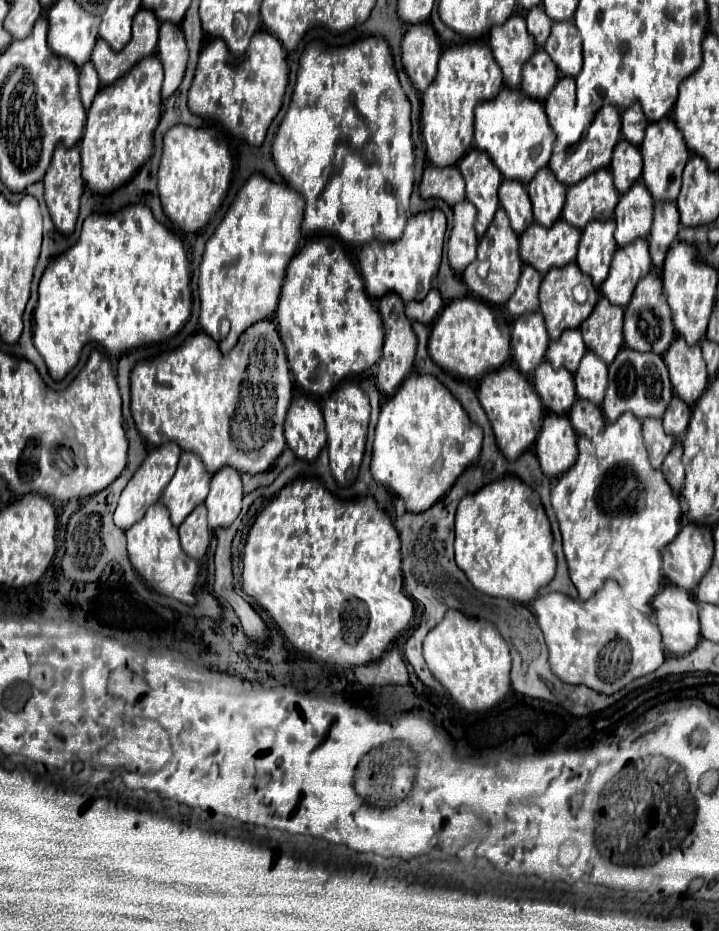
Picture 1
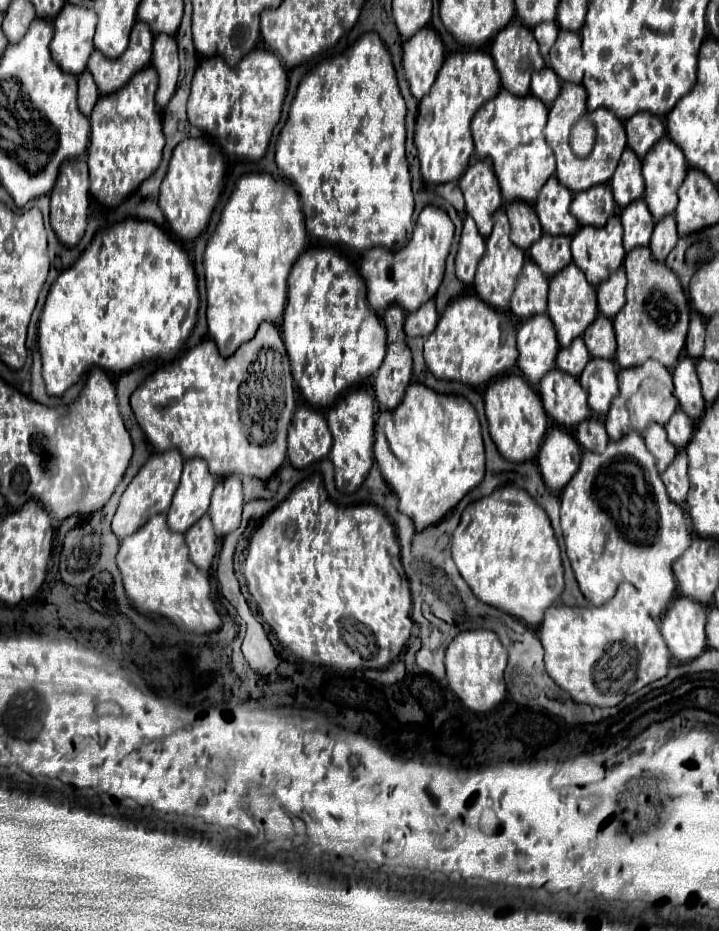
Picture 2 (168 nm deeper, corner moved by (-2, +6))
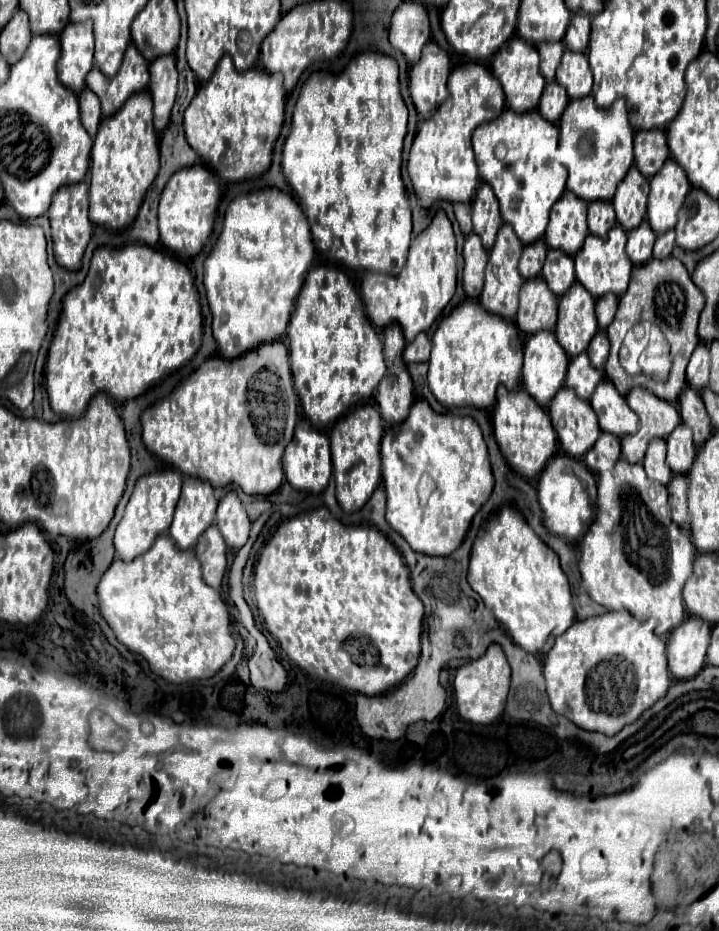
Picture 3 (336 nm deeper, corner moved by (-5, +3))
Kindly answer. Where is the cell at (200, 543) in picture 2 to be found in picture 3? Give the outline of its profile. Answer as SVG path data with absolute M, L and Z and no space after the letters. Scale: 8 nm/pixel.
M216 525L204 531L194 551L202 565L204 581L214 589L220 589L224 573L226 573L226 543L220 531L216 529Z

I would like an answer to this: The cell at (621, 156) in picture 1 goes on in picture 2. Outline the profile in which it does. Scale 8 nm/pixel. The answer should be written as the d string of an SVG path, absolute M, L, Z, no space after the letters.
M631 148L623 152L621 164L617 164L617 172L613 174L611 188L619 208L643 196L645 186L643 186L643 174L641 174L641 160Z

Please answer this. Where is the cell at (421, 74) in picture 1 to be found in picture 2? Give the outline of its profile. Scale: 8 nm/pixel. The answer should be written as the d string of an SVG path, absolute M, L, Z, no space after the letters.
M431 26L421 28L421 32L413 36L413 40L403 42L405 78L417 100L421 100L429 92L443 64L443 58L445 58L443 40Z

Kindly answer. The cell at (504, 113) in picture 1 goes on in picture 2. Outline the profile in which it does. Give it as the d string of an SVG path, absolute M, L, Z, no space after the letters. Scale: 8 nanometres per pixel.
M501 90L493 100L483 104L471 120L475 154L481 160L489 158L493 162L505 202L523 200L533 204L541 186L555 174L555 156L545 140L545 120L547 106L541 100L531 94L515 96L507 90Z

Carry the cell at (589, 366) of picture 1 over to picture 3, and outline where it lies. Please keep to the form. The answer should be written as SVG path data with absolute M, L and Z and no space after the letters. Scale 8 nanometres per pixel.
M600 381L592 399L592 409L598 415L600 429L616 437L632 435L638 429L638 415L628 407L626 399L608 381Z

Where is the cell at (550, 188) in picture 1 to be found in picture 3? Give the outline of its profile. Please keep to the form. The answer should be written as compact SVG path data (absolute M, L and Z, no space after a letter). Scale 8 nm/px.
M566 191L556 207L552 207L548 231L544 237L546 245L550 249L562 249L568 255L576 255L576 251L580 251L580 243L584 243L588 235L586 209L588 203Z

